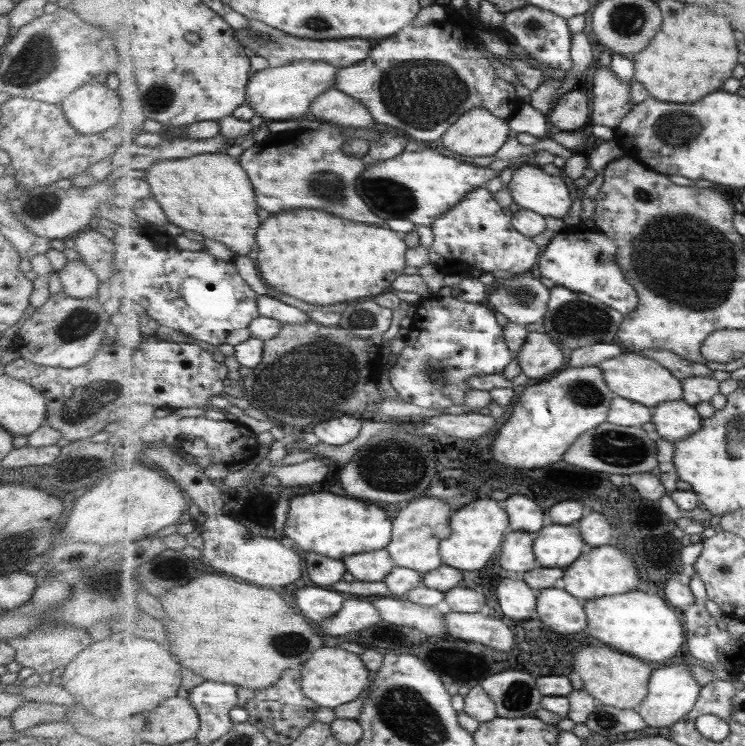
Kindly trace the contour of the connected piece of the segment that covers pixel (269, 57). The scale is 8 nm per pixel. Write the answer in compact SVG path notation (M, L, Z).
M253 20L249 24L249 28L245 28L241 32L235 31L235 34L237 40L245 46L249 56L255 54L264 58L271 68L286 66L303 60L324 61L337 68L345 68L345 66L354 66L367 60L374 49L369 40L305 40L299 36L295 38L295 36L279 32L277 28L271 28L263 22L257 22L257 20Z

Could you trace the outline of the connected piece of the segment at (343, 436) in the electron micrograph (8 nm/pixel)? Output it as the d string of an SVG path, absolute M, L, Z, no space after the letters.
M341 416L337 419L323 421L313 428L321 443L343 446L360 435L363 418Z

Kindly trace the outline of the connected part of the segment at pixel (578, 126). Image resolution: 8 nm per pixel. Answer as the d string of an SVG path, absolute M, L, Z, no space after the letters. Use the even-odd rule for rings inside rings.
M573 88L563 94L551 107L548 113L550 124L559 128L560 131L573 133L589 127L589 98L578 88Z

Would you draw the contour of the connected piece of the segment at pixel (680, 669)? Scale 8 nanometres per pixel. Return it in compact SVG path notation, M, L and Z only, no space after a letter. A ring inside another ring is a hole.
M687 662L679 666L667 666L654 670L650 678L650 692L647 700L636 708L636 711L643 717L643 720L653 728L671 728L683 718L698 702L702 686L697 684L691 672L687 670Z

